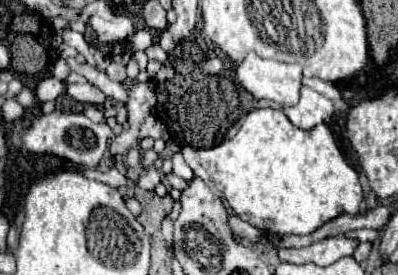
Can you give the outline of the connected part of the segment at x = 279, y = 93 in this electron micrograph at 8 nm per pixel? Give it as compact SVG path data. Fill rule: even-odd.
M249 53L237 67L237 81L255 99L269 99L289 107L299 101L301 65L287 65Z

